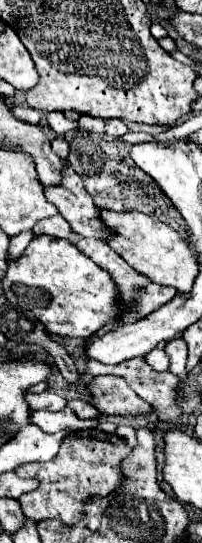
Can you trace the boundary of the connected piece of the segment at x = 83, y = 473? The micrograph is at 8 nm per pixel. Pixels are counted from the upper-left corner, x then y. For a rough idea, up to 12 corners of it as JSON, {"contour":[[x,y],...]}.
{"contour":[[74,431],[46,463],[18,475],[32,521],[78,523],[90,495],[122,481],[132,449],[118,435]]}

